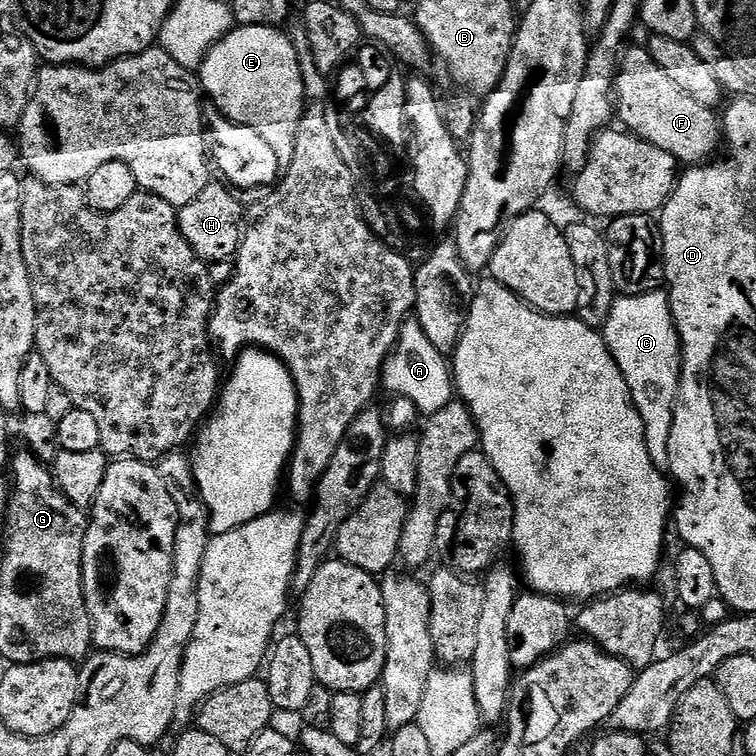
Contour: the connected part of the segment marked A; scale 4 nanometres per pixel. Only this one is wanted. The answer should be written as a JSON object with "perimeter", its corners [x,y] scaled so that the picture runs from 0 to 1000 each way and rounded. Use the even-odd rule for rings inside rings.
{"perimeter":[[[541,421],[534,425],[522,466],[513,472],[513,480],[508,484],[507,512],[515,513],[520,525],[548,532],[552,546],[562,552],[573,550],[601,529],[601,497],[594,478],[591,481],[587,476],[591,476],[589,467],[574,463],[556,427]]]}

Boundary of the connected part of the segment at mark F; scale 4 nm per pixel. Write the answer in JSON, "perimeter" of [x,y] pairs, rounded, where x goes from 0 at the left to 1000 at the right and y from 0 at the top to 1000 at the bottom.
{"perimeter":[[[832,62],[824,70],[815,98],[812,148],[824,168],[837,180],[892,204],[905,220],[935,217],[955,196],[955,159],[943,144],[929,140],[881,99],[881,93],[865,82],[856,62]]]}

